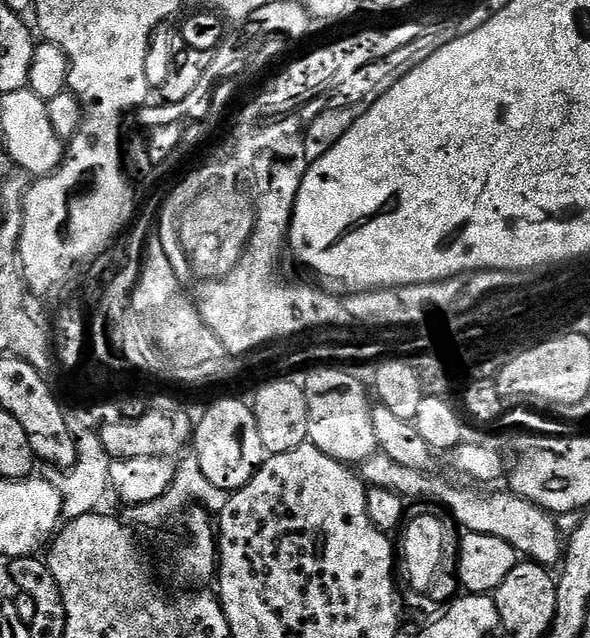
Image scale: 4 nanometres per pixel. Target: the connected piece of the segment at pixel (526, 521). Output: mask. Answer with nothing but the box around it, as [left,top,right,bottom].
[358,453,566,569]

